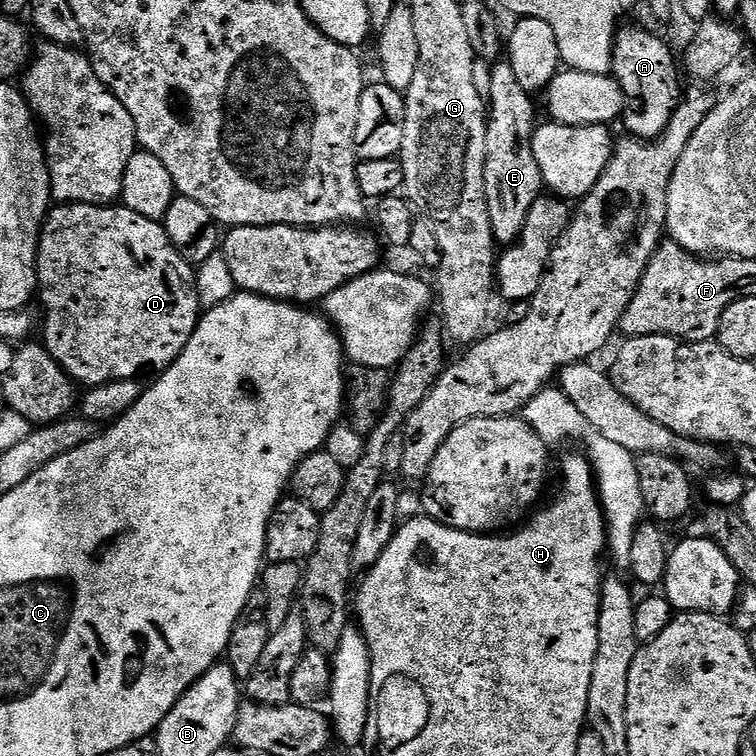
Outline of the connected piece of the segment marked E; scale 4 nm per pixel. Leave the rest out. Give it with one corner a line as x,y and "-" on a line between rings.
502,58
492,64
484,193
487,196
493,239
499,245
502,243
502,246
509,246
518,239
532,204
541,196
544,188
532,148
532,137
536,129
532,100
531,93
520,85
509,59

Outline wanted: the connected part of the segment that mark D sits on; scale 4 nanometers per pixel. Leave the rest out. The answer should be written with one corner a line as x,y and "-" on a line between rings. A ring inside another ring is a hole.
60,204
49,211
44,227
40,229
40,244
36,248
36,282
38,300
44,303
48,317
44,320
44,337
42,343
50,355
64,367
64,373
71,376
80,386
95,386
114,383
116,380
135,381
147,368
163,370
182,354
182,350
190,342
196,329
196,323
202,315
202,305
196,274
193,265
186,263
178,254
178,250
170,242
163,223
159,220
142,218
142,214
134,214
134,210
123,206
101,206
98,204

